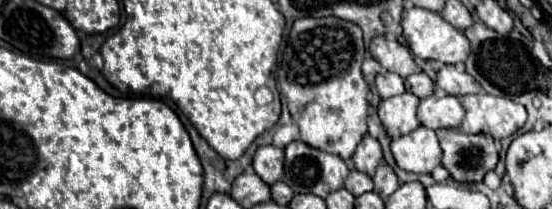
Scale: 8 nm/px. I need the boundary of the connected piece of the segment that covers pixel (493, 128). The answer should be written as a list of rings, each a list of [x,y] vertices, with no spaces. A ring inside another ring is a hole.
[[[480,92],[462,96],[460,102],[466,108],[466,116],[462,120],[464,134],[484,132],[500,140],[516,134],[528,118],[526,108],[510,98]]]

